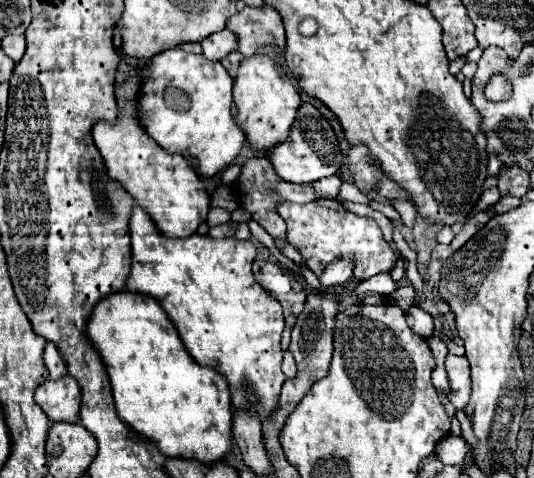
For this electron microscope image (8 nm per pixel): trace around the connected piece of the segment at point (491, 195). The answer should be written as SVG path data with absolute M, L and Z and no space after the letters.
M492 187L483 192L479 202L477 202L477 208L473 210L473 212L477 212L477 210L484 210L488 206L495 204L499 201L501 195L497 187Z

